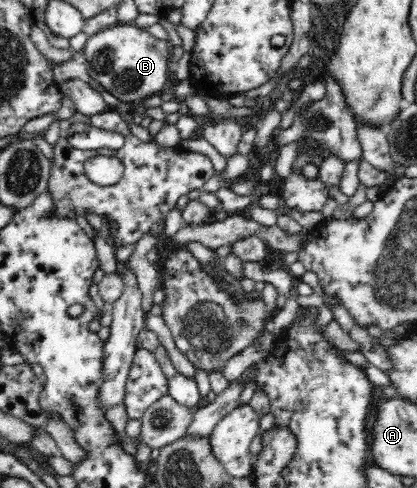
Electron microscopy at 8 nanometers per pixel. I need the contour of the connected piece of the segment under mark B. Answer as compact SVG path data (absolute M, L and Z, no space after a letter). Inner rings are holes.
M134 24L112 25L89 36L84 49L86 70L120 101L133 103L158 93L168 80L170 43Z

